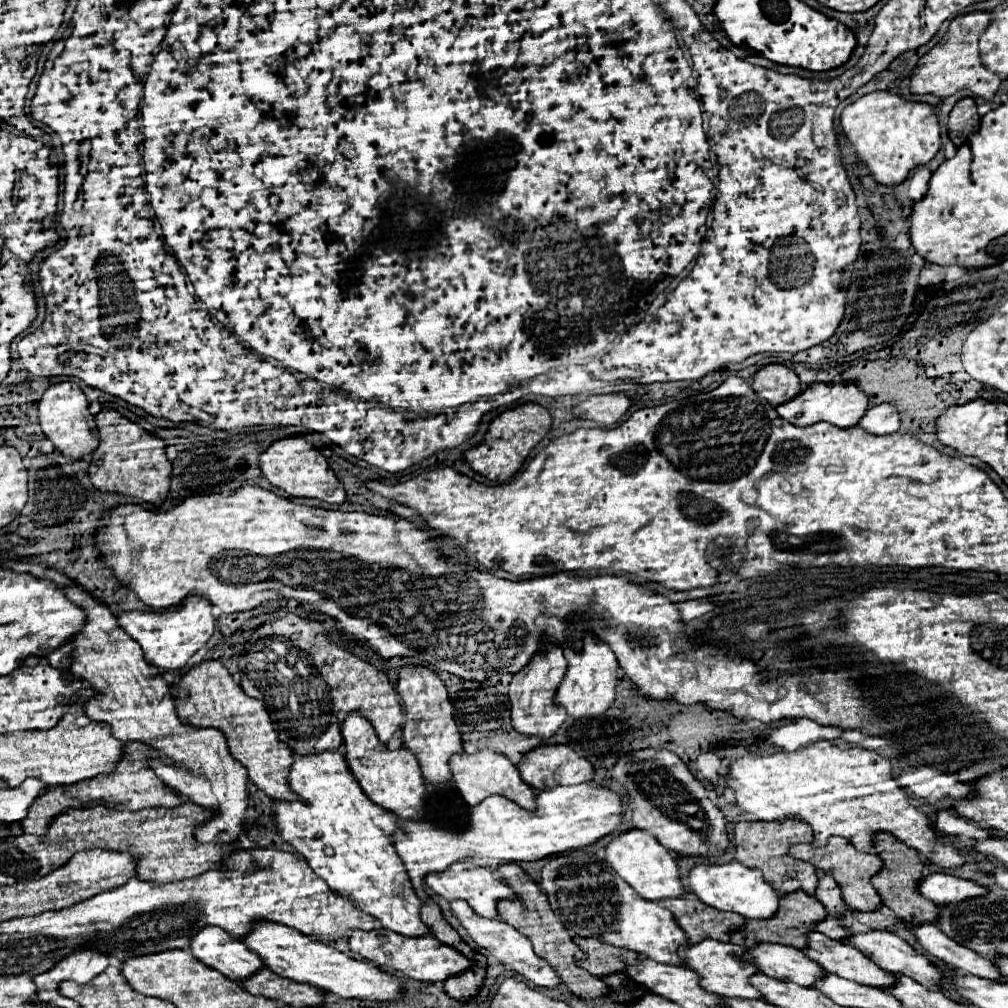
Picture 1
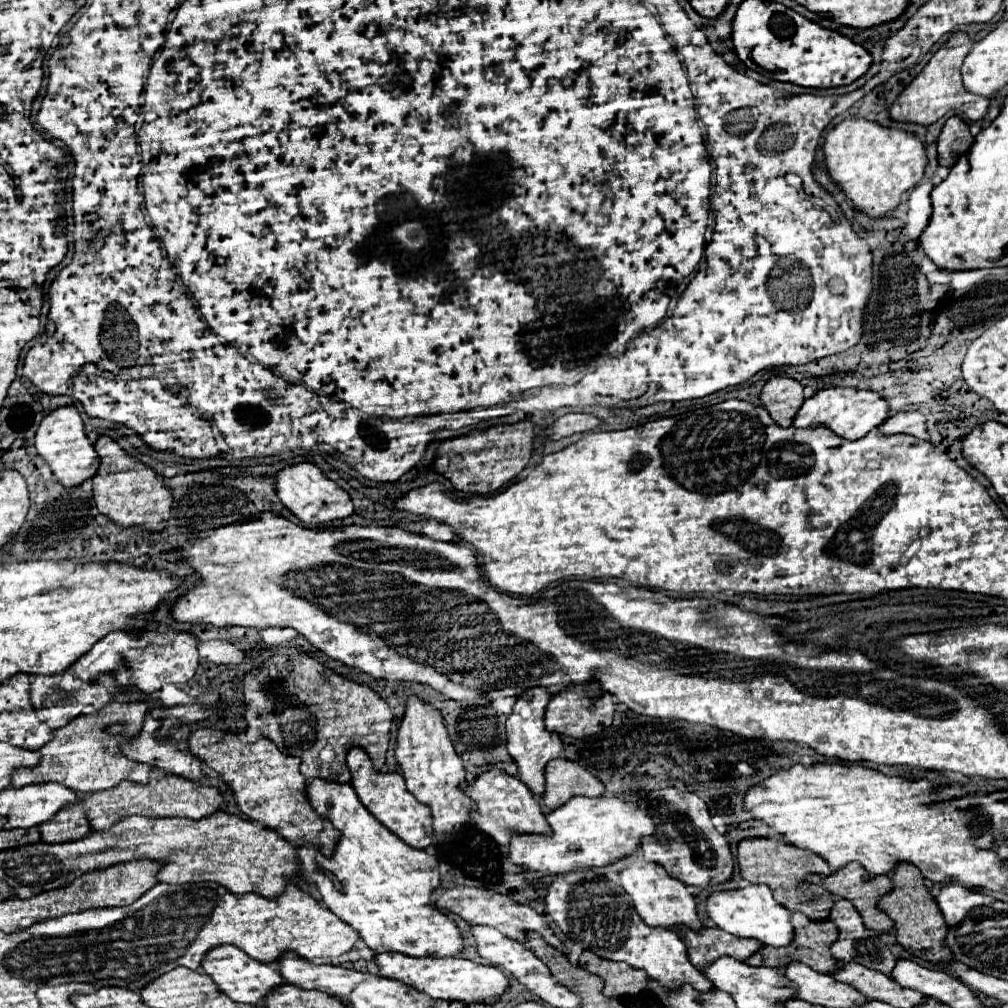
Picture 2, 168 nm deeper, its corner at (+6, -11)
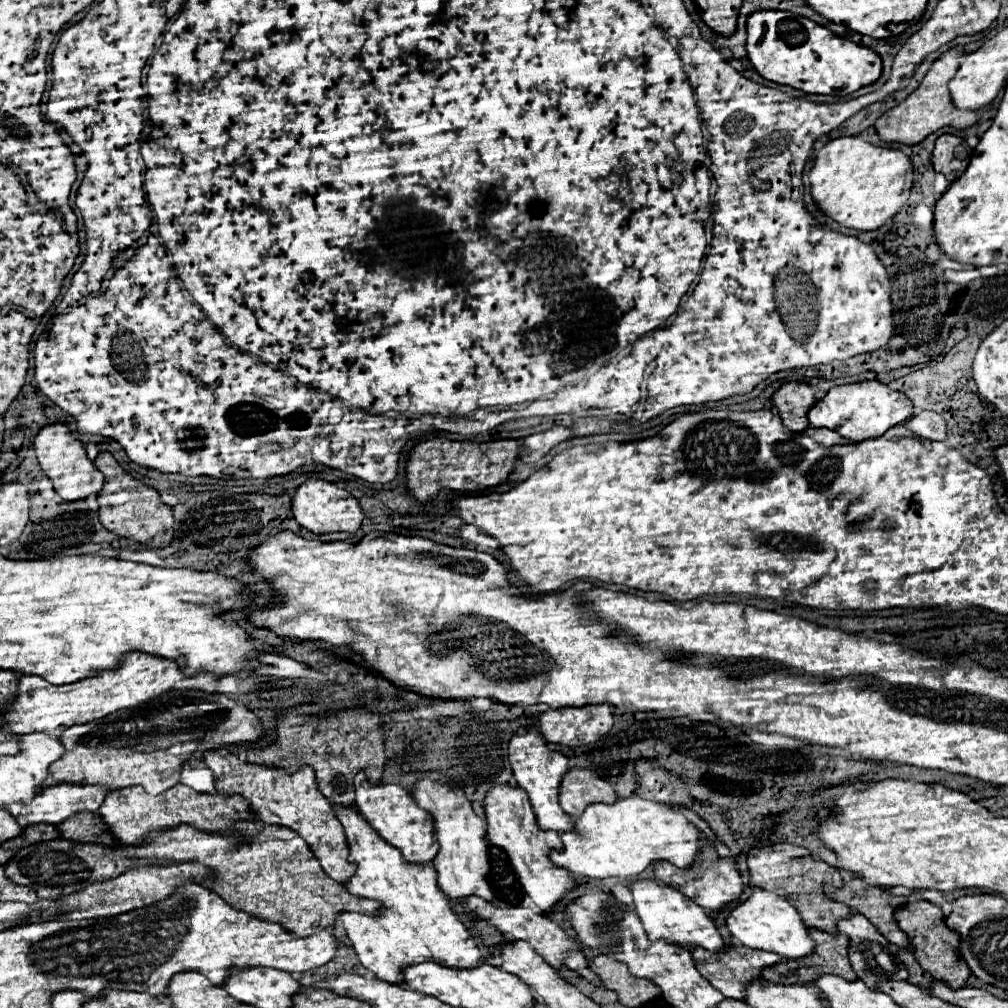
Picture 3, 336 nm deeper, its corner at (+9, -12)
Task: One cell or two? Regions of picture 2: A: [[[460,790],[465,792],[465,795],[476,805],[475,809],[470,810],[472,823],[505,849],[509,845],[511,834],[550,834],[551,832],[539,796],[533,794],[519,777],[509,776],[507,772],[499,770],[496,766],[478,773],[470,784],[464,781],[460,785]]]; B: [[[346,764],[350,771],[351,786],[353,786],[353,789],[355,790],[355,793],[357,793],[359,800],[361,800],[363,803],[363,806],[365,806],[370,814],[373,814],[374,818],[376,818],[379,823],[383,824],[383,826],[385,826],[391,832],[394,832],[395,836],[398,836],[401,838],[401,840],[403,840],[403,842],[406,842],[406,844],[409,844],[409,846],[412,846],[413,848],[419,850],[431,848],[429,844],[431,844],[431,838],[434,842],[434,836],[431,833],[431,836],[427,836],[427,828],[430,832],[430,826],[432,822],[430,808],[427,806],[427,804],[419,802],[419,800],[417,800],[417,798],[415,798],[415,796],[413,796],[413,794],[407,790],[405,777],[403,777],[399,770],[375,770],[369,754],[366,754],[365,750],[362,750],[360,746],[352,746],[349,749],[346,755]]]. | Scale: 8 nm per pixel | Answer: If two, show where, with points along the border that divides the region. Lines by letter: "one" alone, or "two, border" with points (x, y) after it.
A: one
B: one

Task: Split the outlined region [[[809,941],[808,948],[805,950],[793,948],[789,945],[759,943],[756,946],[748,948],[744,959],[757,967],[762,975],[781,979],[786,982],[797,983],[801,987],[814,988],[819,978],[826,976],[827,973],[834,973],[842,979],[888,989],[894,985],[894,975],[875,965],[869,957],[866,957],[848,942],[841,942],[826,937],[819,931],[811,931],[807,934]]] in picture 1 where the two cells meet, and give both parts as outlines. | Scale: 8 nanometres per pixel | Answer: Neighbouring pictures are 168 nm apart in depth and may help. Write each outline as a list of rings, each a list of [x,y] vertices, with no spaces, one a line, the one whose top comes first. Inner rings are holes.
[[[819,931],[807,934],[808,948],[804,950],[805,956],[821,965],[826,973],[834,973],[842,979],[888,989],[894,985],[894,975],[875,965],[848,942],[841,942],[826,937]]]
[[[759,943],[748,948],[743,957],[762,975],[801,987],[814,988],[818,979],[827,974],[821,965],[805,956],[804,950],[789,945]]]

